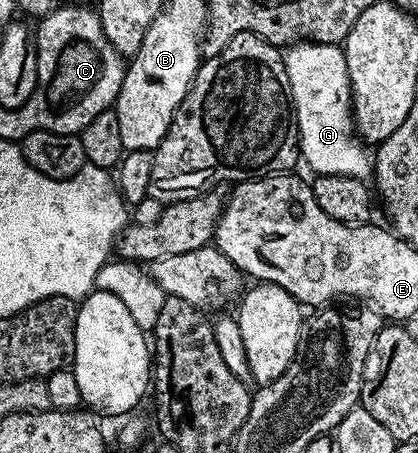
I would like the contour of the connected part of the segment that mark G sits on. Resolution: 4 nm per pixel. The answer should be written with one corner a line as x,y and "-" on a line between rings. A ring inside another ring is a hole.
298,41
284,51
290,101
304,163
319,175
351,175
365,180
372,171
372,155
356,134
345,50
332,43

